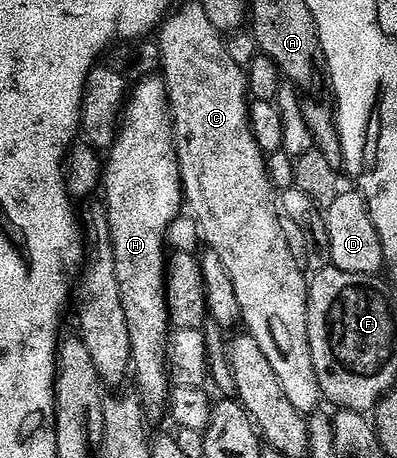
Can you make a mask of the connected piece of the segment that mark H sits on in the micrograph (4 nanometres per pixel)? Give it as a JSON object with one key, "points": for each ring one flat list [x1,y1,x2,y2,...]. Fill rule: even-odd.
{"points":[[158,75,147,76,144,80,134,81,129,95,124,103,122,113,119,118,119,127,115,130,115,140,110,148,105,152,105,163,101,168,101,203,107,209,107,221,111,231,111,245,113,246,113,270,117,270,117,286,121,290,121,310,125,310,125,322,129,326,129,342,131,343,131,368,133,369,133,380,139,387,137,396,148,409,164,407,165,401,169,395,169,369,165,363,165,349,167,346,167,337,169,335,169,321,167,318,167,299,165,297,165,237,169,222,180,215,184,207,183,183,179,180,179,163,175,157,175,138,171,135,171,107,167,101,167,88,163,85,162,79]]}

